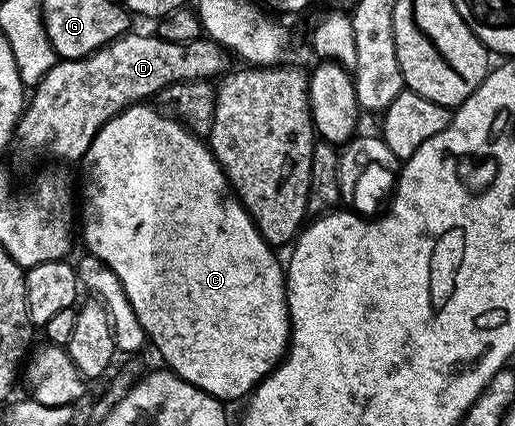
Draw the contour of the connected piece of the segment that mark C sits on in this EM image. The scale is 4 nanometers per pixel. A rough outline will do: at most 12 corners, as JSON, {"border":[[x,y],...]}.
{"border":[[140,101],[93,137],[81,239],[166,366],[250,396],[285,267],[210,146]]}

